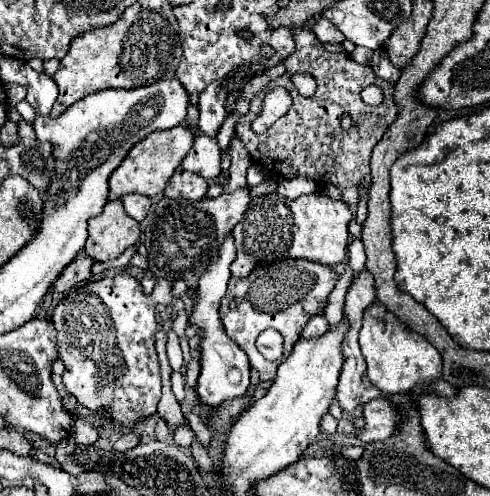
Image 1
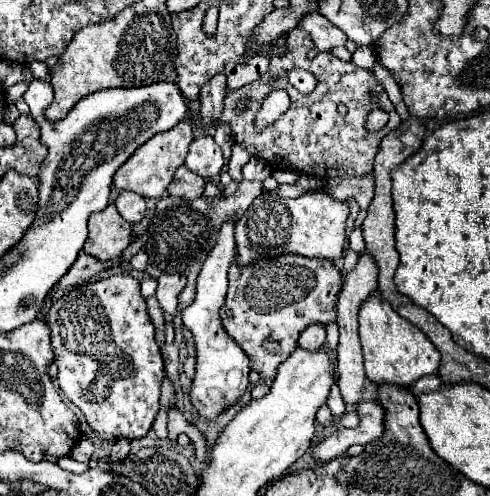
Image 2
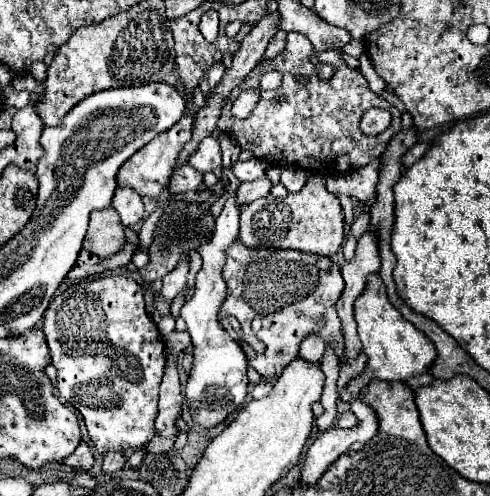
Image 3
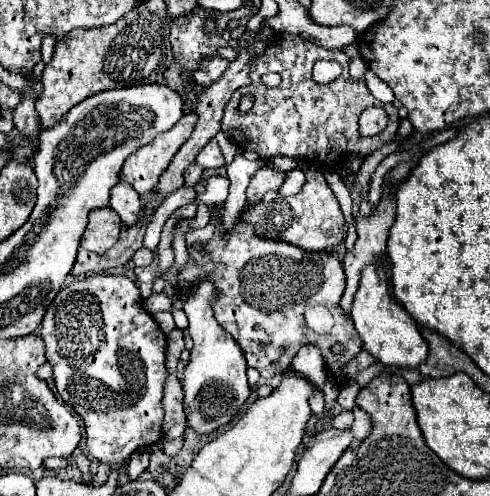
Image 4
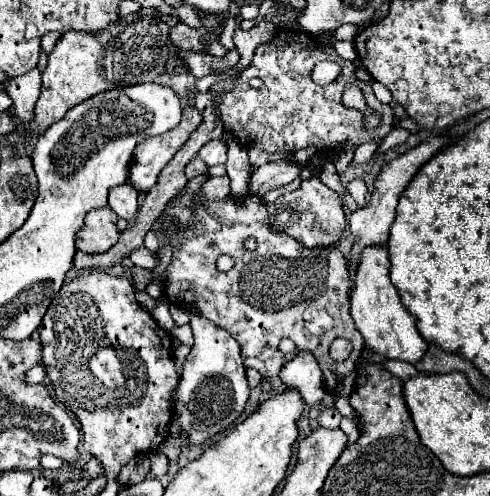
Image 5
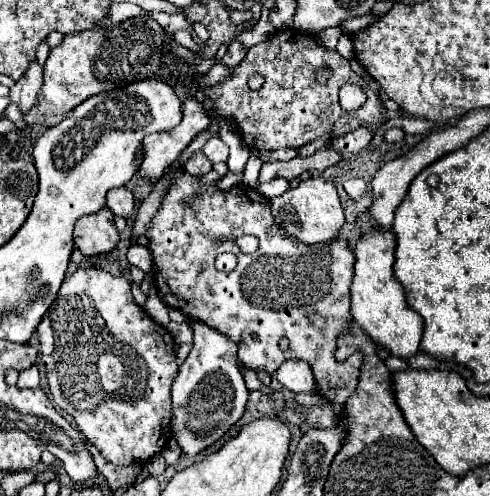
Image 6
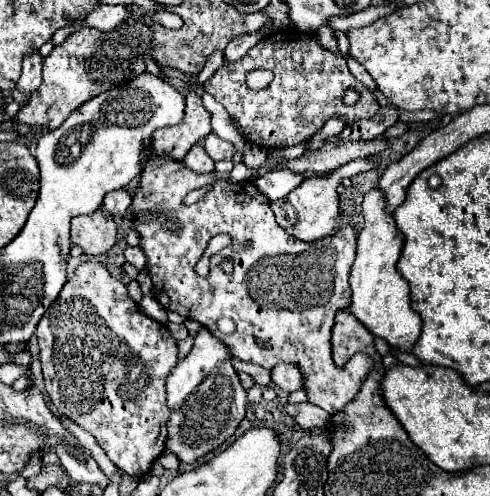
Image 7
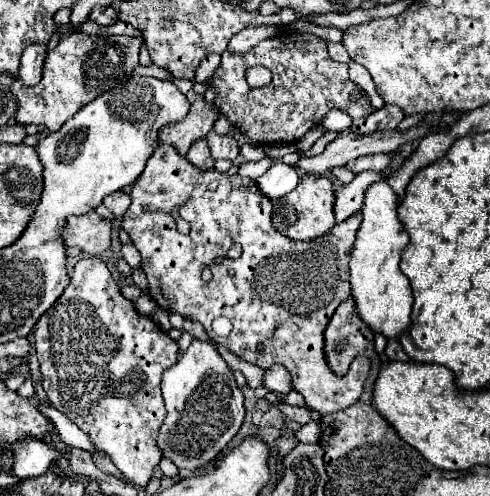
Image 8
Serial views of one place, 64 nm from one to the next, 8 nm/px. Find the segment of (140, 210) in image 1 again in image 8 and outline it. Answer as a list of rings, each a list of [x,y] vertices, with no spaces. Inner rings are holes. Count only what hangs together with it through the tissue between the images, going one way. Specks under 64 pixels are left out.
[[[114,192],[114,194],[108,194],[106,198],[104,198],[104,202],[102,202],[116,218],[122,218],[124,216],[124,212],[128,210],[128,206],[130,206],[130,196],[126,194],[126,192]]]

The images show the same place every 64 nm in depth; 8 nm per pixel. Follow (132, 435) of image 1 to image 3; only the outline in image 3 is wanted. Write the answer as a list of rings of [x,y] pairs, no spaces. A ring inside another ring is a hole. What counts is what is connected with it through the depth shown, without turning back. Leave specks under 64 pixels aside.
[[[110,452],[104,456],[104,462],[102,462],[102,470],[104,472],[116,472],[120,468],[124,468],[126,464],[126,458],[124,458],[124,452]]]

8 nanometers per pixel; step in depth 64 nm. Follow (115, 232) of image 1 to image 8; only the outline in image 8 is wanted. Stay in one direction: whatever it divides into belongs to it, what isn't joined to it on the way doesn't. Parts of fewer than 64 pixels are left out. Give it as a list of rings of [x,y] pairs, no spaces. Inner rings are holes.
[[[94,210],[84,216],[70,216],[64,228],[64,242],[90,256],[100,256],[112,244],[112,222]]]

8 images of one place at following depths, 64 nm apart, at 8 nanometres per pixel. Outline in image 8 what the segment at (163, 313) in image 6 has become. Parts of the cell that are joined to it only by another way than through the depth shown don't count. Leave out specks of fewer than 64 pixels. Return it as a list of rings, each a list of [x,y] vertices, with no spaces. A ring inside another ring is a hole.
[[[142,294],[142,296],[134,302],[134,306],[136,306],[142,314],[146,314],[146,316],[152,316],[152,312],[156,312],[156,308],[158,308],[150,294]]]

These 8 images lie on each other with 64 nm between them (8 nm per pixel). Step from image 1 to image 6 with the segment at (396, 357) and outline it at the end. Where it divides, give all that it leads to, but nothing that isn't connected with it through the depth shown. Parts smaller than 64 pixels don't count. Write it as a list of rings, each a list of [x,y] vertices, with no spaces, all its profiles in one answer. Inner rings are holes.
[[[376,230],[366,238],[360,238],[354,250],[354,284],[352,284],[352,308],[350,314],[354,322],[368,332],[366,336],[380,348],[386,348],[392,356],[412,358],[420,352],[422,340],[422,318],[412,312],[404,298],[404,288],[398,284],[392,272],[394,264],[394,232]]]

